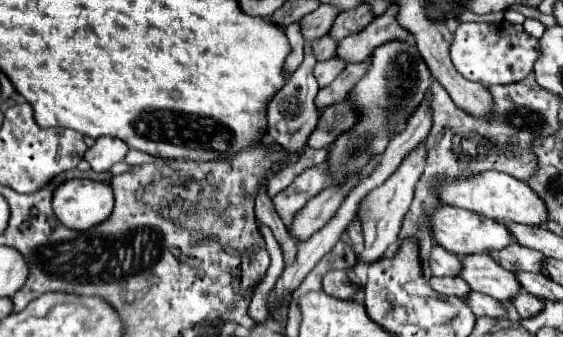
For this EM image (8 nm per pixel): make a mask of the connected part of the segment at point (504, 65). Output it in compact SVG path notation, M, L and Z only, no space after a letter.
M507 22L501 24L459 24L455 30L455 38L451 42L451 60L457 72L461 72L467 80L479 82L483 86L493 84L511 84L523 80L531 68L533 60L539 56L539 42L523 32L523 26L511 26Z

